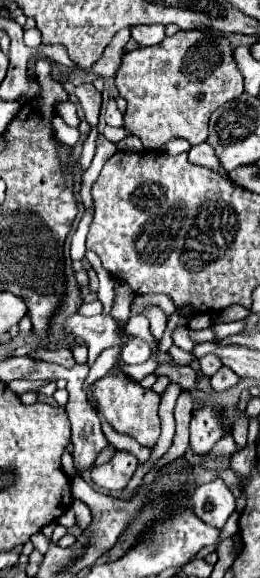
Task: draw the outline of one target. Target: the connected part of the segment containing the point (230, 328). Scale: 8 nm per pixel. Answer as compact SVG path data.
M235 321L235 323L213 323L211 329L215 331L215 339L225 339L229 335L237 335L243 331L243 321Z

